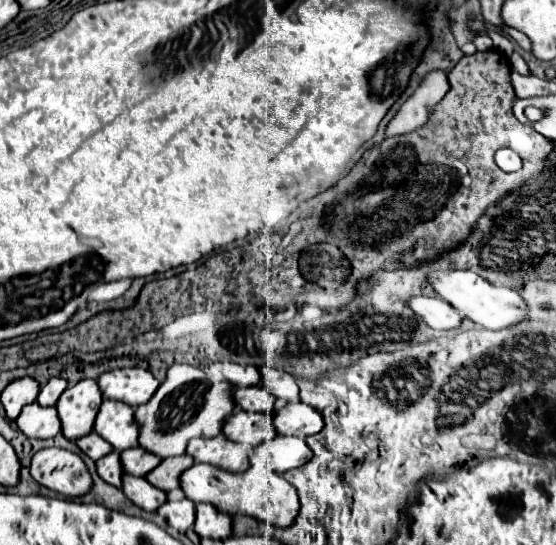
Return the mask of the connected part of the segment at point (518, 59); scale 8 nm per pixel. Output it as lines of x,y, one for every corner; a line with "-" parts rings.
514,52
511,55
509,60
512,66
512,70
517,71
521,75
530,74
526,61
523,59
523,57
518,52

